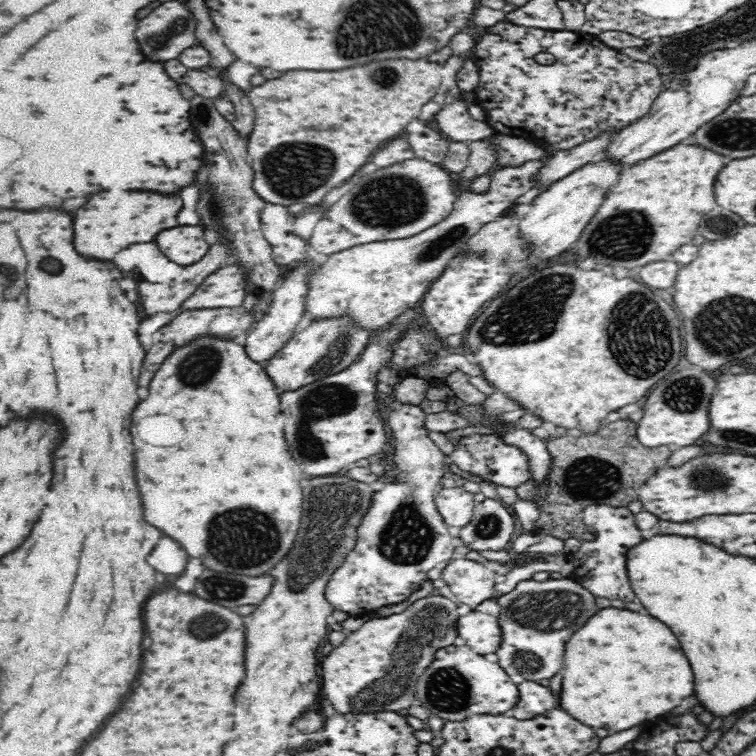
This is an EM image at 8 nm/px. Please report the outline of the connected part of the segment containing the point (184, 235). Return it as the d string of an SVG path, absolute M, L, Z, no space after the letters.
M202 225L176 226L164 230L160 236L156 236L156 244L178 266L196 264L210 248Z

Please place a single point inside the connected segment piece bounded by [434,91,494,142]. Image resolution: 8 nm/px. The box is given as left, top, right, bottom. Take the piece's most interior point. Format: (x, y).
(454, 119)

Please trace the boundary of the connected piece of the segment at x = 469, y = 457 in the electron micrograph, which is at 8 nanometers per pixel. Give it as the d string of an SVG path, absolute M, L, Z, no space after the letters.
M474 432L463 436L455 445L455 450L449 454L449 460L461 471L478 476L483 482L494 484L496 487L515 489L531 483L533 478L529 459L524 450L518 448L518 445L506 442L497 432Z

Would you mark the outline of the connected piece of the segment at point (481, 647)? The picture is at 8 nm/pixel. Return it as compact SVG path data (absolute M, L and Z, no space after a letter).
M474 608L457 618L455 630L465 645L478 654L496 652L500 646L501 630L498 619Z

